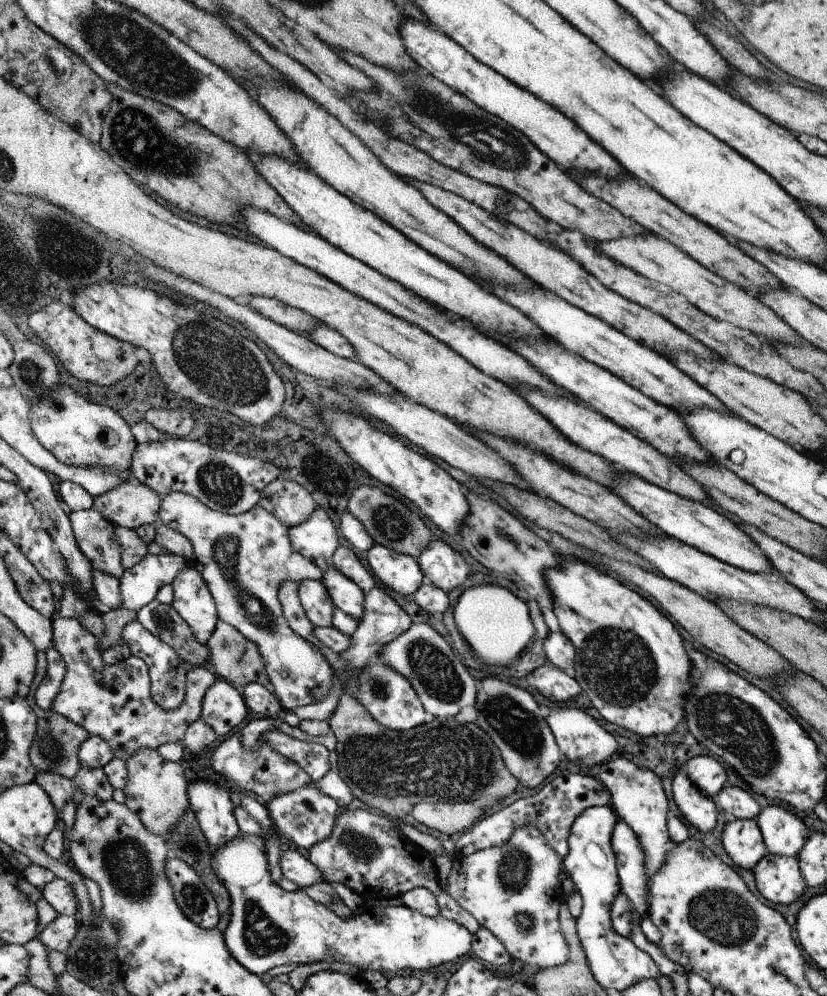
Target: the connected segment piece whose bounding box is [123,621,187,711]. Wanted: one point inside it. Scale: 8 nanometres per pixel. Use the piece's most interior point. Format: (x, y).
(168, 675)

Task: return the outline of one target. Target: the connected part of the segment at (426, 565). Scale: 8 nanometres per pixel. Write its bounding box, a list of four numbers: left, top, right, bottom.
[416,539,471,594]

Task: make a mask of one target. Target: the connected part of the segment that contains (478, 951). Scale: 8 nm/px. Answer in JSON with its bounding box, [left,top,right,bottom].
[471,927,513,973]

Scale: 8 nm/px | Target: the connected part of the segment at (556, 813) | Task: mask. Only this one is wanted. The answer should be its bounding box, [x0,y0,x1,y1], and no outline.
[453,771,611,858]

